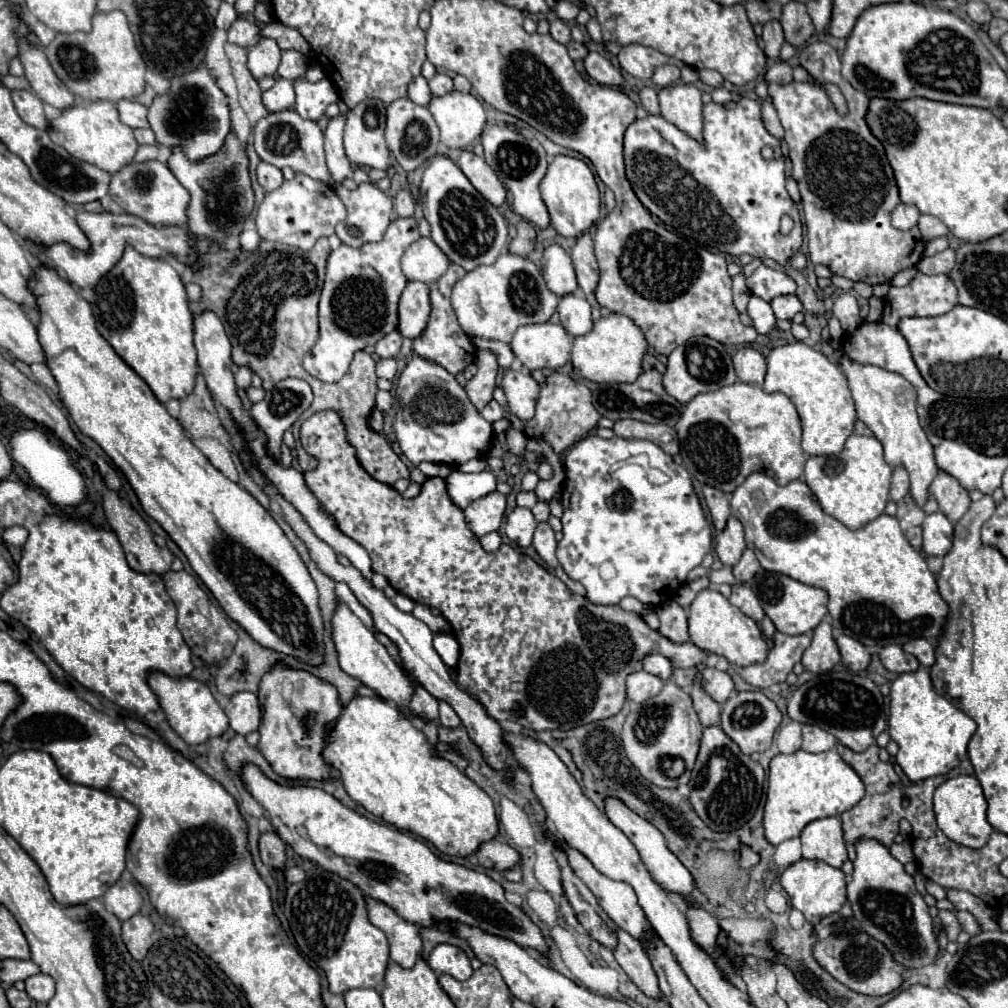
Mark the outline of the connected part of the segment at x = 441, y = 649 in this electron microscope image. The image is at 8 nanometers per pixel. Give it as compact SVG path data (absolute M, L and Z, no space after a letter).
M436 634L434 636L434 650L440 654L442 662L448 668L454 668L460 656L460 646L452 634Z

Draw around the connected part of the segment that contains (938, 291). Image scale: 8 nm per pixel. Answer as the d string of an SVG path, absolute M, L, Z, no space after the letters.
M918 272L918 276L904 288L898 286L890 286L886 298L884 298L884 314L882 314L882 322L888 326L896 326L896 322L904 316L940 316L946 314L948 310L952 310L958 304L958 292L954 282L940 274L940 276L926 276L922 272Z

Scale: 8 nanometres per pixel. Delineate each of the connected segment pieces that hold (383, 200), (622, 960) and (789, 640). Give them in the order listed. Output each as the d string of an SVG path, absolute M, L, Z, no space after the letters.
M372 182L358 184L356 190L348 190L344 186L336 186L334 190L336 190L338 198L342 200L342 204L348 210L346 220L336 226L338 238L344 244L354 246L354 248L358 248L358 246L362 246L366 242L378 242L384 236L384 232L386 232L386 228L390 224L390 218L392 218L392 198L386 192L378 190Z
M616 926L618 944L614 948L614 958L622 966L622 970L628 974L628 978L646 994L652 998L662 996L658 988L658 978L650 966L650 960L646 952L642 950L642 944L636 938L630 938L626 930Z
M776 632L774 648L768 652L766 662L740 668L740 676L756 688L768 688L770 684L786 682L786 676L792 672L794 664L800 662L808 646L810 646L810 636L806 634L788 636L788 634Z

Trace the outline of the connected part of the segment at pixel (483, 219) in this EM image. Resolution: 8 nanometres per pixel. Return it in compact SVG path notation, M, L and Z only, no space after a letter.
M434 156L434 160L428 164L422 176L420 190L424 194L424 218L430 222L430 232L434 244L448 256L450 262L462 266L466 272L474 270L482 264L494 264L496 258L502 254L502 250L508 244L508 226L504 216L468 182L468 178L462 174L462 170L446 156Z

